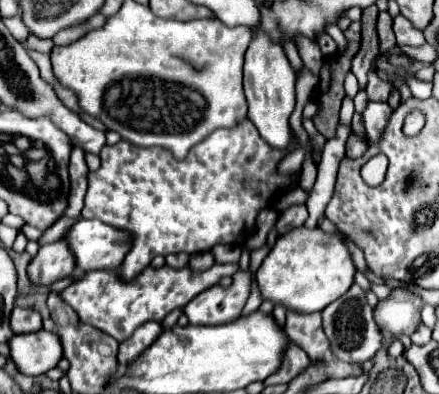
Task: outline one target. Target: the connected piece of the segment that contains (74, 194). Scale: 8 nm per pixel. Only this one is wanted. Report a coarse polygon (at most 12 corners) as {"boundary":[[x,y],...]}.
{"boundary":[[73,147],[67,217],[79,217],[87,191],[85,151]]}

